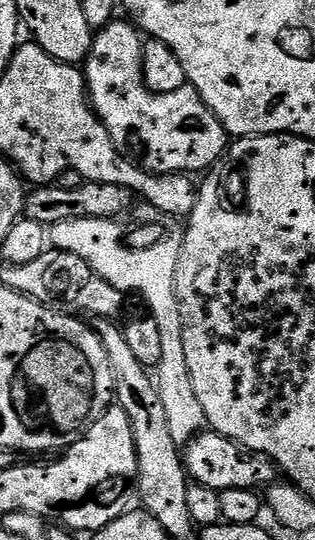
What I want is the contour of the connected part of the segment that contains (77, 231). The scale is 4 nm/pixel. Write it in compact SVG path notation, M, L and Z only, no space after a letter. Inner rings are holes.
M109 217L100 219L68 219L64 223L49 226L48 241L55 249L63 249L72 255L80 255L84 263L96 271L114 289L124 295L139 293L146 300L149 316L160 323L163 353L156 366L156 384L164 416L168 418L168 432L180 447L189 445L192 438L207 428L204 407L196 399L196 387L192 387L192 375L188 371L188 359L184 359L184 327L180 323L180 307L176 303L174 276L176 259L180 259L181 236L168 235L156 247L144 251L131 249L124 243L124 229L117 220Z

